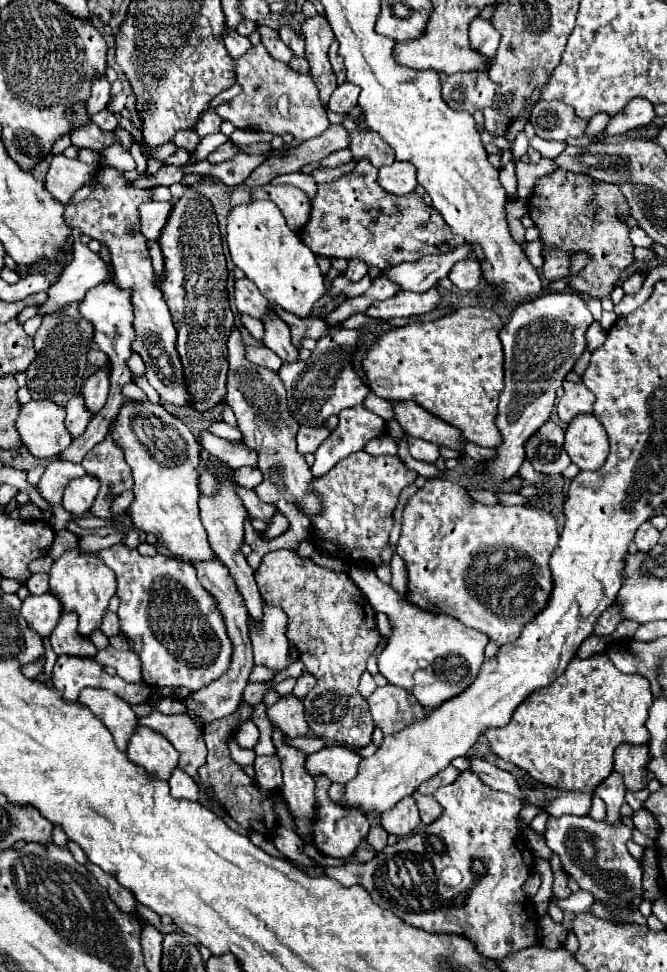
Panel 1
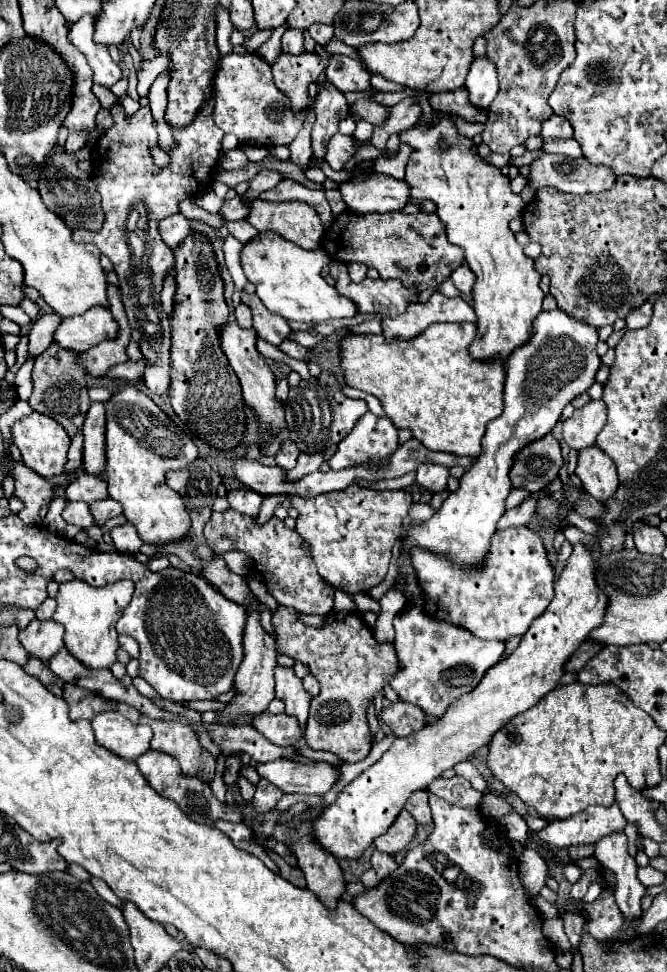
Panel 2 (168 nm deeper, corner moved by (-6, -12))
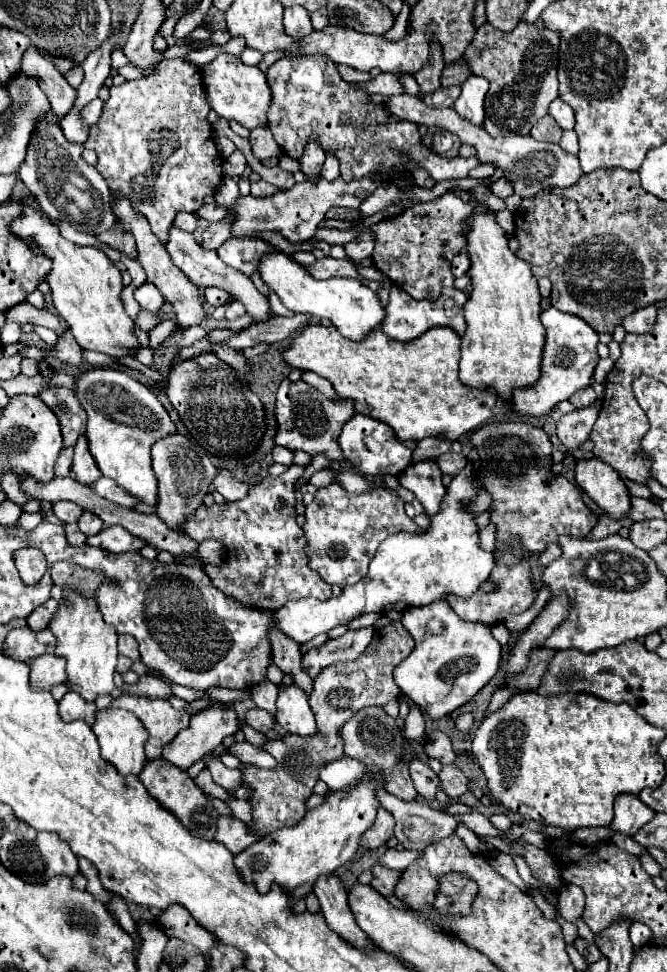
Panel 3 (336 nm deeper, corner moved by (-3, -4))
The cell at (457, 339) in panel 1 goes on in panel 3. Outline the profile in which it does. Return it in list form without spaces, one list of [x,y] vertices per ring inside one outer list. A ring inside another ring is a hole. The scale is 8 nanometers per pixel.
[[[309,325],[283,357],[297,369],[313,371],[329,379],[337,397],[353,399],[357,413],[387,423],[399,439],[421,441],[425,437],[443,437],[453,443],[487,423],[497,403],[497,393],[491,387],[475,389],[461,383],[457,375],[461,359],[459,341],[457,331],[431,327],[425,335],[409,343],[395,341],[379,329],[373,331],[369,339],[353,343],[353,339],[341,337],[333,325]]]

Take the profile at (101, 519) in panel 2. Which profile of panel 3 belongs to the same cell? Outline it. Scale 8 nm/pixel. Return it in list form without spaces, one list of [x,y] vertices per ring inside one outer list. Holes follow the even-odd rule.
[[[83,511],[79,517],[79,529],[85,535],[95,535],[105,527],[105,523],[101,523],[101,519],[97,519],[97,515],[93,515],[91,511]]]

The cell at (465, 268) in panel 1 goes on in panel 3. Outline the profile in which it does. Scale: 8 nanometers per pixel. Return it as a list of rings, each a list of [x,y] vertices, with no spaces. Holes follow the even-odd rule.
[[[459,253],[453,259],[453,275],[461,277],[461,275],[467,273],[467,269],[469,269],[469,257],[467,257],[467,253]]]

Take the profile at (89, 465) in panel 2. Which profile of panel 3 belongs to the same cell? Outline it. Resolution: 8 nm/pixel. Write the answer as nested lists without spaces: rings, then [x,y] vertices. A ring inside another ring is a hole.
[[[85,435],[75,443],[75,457],[73,457],[73,477],[89,485],[101,477],[101,471],[97,471],[97,463],[93,463],[93,455],[89,455],[89,447],[85,447]]]

